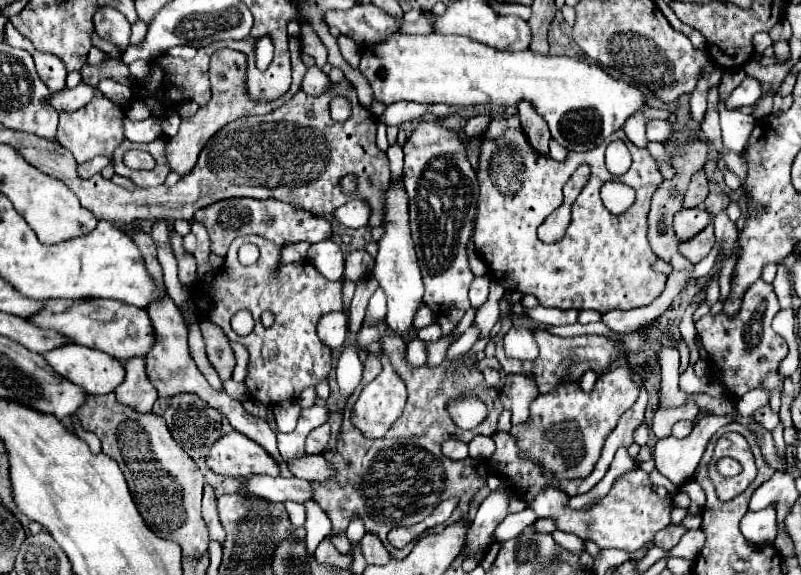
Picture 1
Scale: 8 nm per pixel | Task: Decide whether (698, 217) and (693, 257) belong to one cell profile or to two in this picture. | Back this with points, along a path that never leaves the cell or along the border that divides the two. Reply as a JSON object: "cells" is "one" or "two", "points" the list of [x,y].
{"cells":"two","points":[[679,242],[690,241],[690,239],[697,237],[698,233],[701,233],[704,229],[706,229],[706,227],[708,227],[708,225],[713,224]]}

